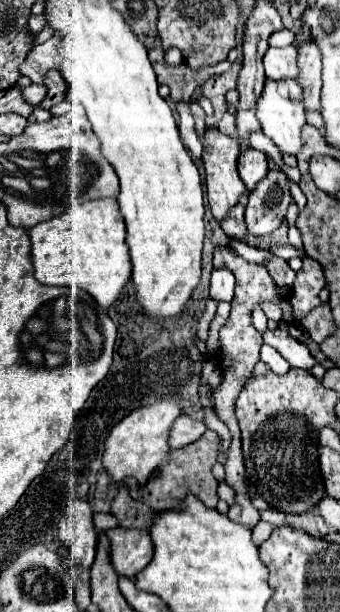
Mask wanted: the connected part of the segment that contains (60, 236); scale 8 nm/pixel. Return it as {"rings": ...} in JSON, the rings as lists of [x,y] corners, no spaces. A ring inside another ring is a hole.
{"rings":[[[116,198],[74,204],[60,216],[30,228],[34,278],[40,284],[86,290],[102,308],[110,308],[132,276],[126,254],[126,226],[118,214]]]}

